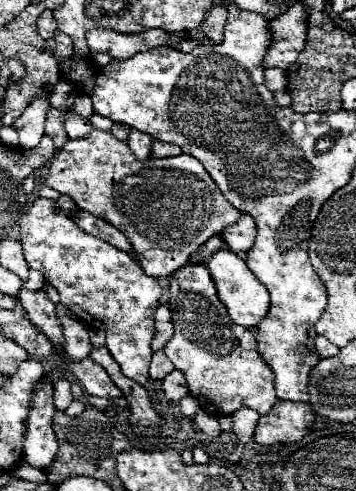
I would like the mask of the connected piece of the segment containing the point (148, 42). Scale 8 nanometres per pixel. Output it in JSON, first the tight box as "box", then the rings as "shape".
{"box":[87,28,177,60],"shape":[[[93,28],[87,32],[87,46],[91,52],[109,52],[113,58],[119,60],[175,42],[177,42],[175,36],[169,36],[165,30],[159,28],[135,32],[135,34],[123,34],[109,28]]]}

